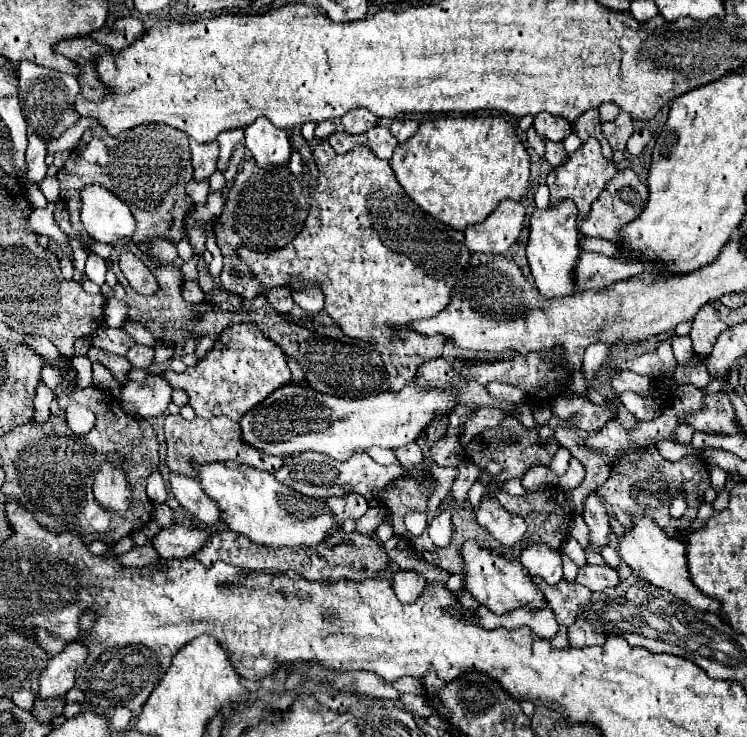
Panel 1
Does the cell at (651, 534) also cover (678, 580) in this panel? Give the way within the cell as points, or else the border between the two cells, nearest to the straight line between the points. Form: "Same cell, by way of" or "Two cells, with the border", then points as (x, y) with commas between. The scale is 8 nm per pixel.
Same cell, by way of (658, 557)

